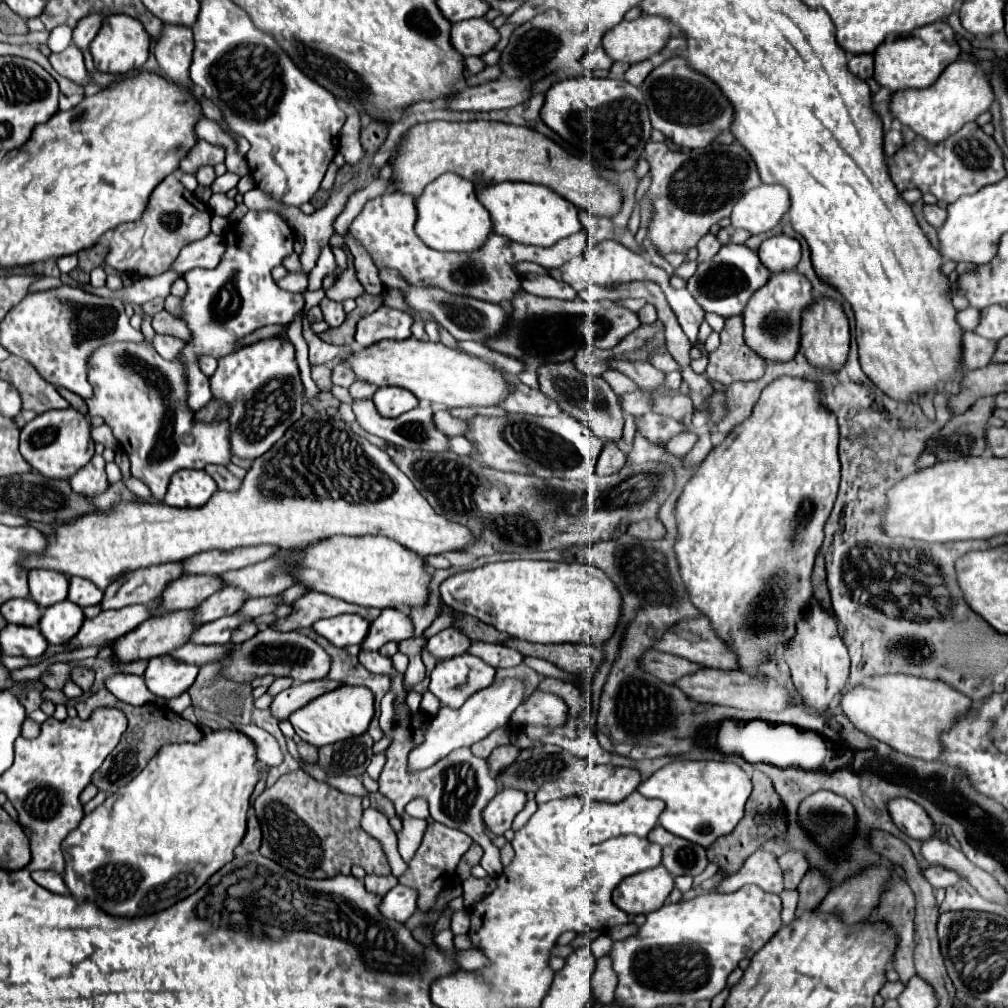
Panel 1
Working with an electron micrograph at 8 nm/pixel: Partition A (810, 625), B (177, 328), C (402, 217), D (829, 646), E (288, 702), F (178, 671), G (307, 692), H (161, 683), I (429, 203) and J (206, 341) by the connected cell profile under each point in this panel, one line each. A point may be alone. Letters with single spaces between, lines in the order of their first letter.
A D
B
C
E G
F H
I
J

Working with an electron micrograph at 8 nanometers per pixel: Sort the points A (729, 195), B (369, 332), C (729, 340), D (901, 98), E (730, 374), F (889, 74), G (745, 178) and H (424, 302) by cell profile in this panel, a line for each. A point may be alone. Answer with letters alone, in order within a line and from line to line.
A G
B
C E
D
F
H

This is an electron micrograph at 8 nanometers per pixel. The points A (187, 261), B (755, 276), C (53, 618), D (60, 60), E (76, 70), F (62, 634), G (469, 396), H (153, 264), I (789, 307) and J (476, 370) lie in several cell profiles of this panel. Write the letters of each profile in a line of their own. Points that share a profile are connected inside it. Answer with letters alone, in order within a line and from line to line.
A
B
C F
D E
G J
H
I

